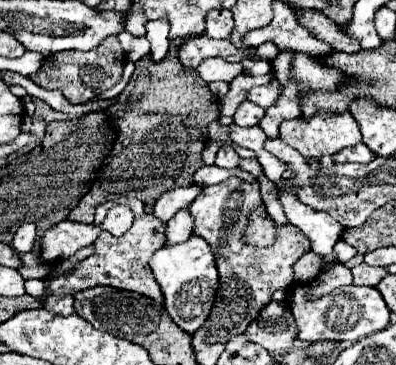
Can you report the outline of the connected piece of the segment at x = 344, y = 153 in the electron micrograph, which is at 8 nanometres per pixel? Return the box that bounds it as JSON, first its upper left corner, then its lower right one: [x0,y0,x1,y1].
[332,142,376,164]

